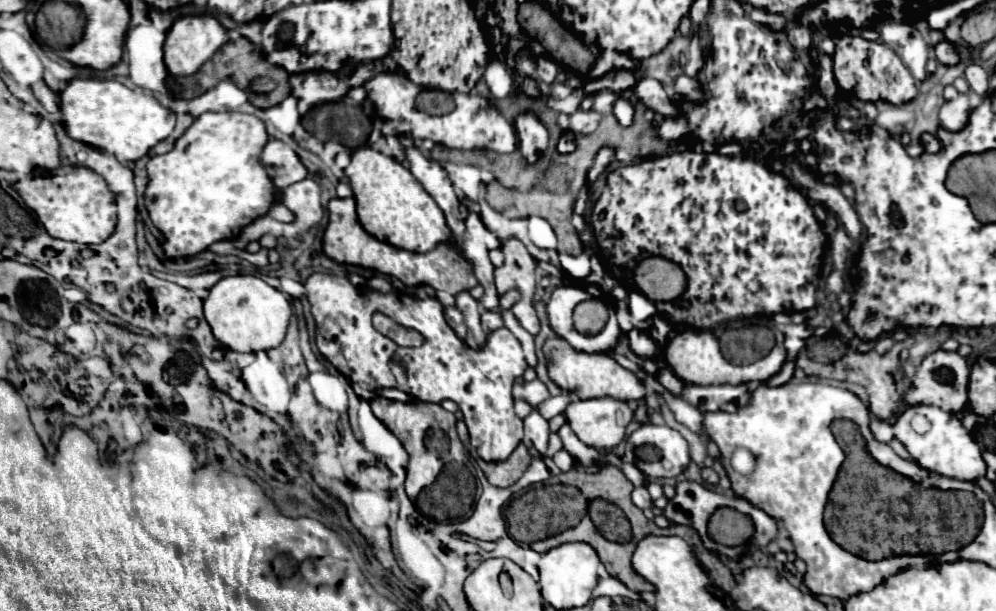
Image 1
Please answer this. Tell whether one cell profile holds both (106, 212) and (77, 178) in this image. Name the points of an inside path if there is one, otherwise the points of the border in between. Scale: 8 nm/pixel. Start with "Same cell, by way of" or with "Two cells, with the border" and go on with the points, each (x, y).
Same cell, by way of (97, 198), (92, 189)

